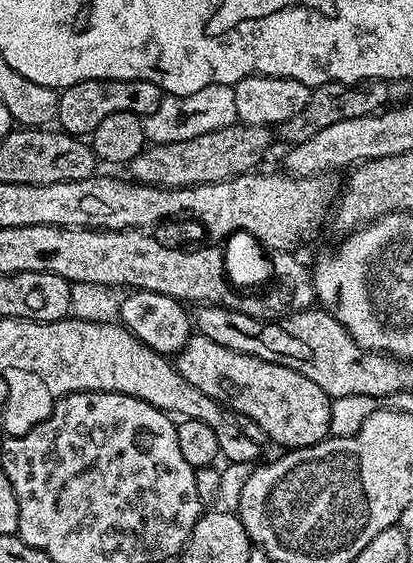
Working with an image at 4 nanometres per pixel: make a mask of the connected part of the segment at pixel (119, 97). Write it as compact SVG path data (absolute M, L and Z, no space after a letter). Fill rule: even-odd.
M88 80L75 82L75 86L60 89L57 98L57 119L60 131L78 138L92 137L95 126L107 118L107 114L135 114L147 117L155 114L163 93L159 85L146 80Z

